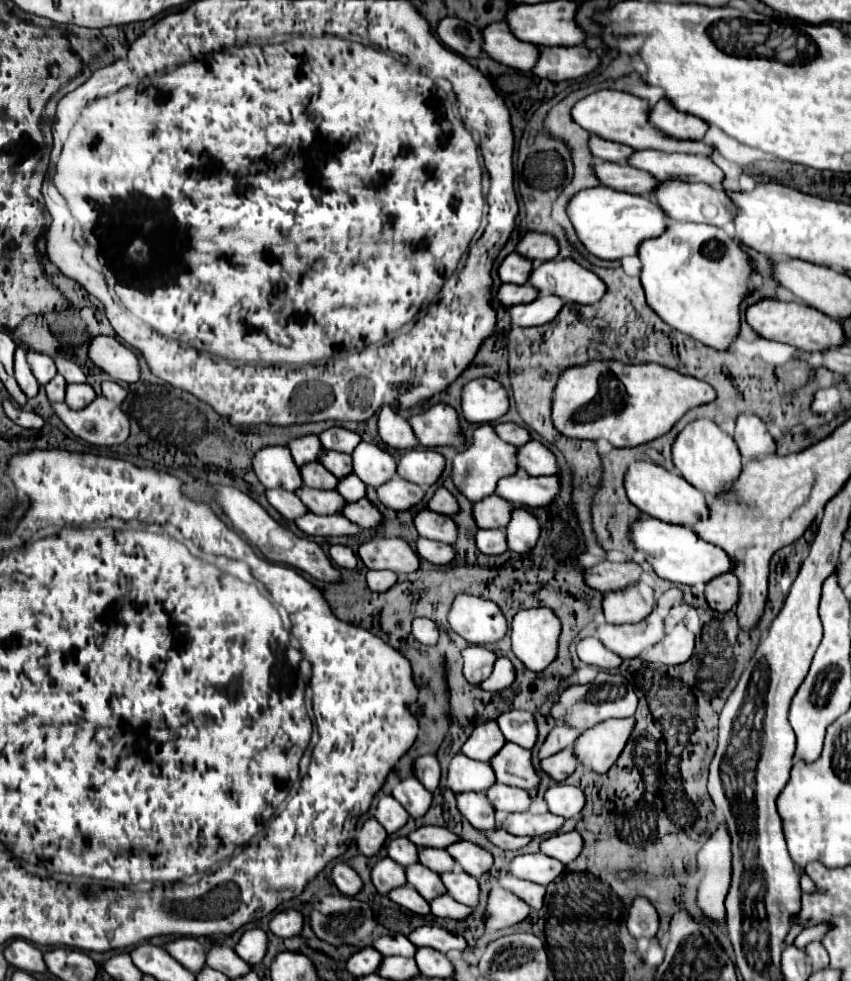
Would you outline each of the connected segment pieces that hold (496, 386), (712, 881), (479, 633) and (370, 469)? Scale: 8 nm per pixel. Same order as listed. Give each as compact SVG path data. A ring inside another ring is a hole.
M478 378L466 384L462 394L462 416L468 422L490 424L502 418L510 408L506 388L492 378Z
M724 822L718 824L718 830L706 842L698 854L698 868L704 870L700 888L698 888L698 908L702 914L710 916L716 924L724 926L724 898L730 888L732 874L732 852L730 852L730 834L726 832Z
M472 594L456 596L448 620L454 632L476 646L494 644L508 632L508 622L502 610L494 602Z
M358 444L358 448L352 452L354 460L354 474L368 486L382 486L392 476L396 476L396 462L394 458L378 448L376 444Z

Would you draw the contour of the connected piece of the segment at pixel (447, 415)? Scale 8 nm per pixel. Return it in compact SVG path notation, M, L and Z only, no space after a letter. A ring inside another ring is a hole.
M440 402L420 414L414 414L410 418L410 426L416 432L420 444L424 444L426 448L464 444L458 412L448 404Z

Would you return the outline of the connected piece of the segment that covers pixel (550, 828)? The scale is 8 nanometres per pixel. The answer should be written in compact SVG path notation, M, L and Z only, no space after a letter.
M518 812L510 814L506 820L502 820L502 828L510 834L518 836L544 836L554 834L562 828L564 818L554 814L532 814L532 812Z

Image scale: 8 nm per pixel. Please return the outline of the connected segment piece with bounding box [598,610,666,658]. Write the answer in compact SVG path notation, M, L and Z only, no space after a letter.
M656 610L642 624L622 624L612 626L604 624L598 628L598 638L606 648L616 652L622 658L636 658L646 648L658 644L664 638L664 620L666 614Z

